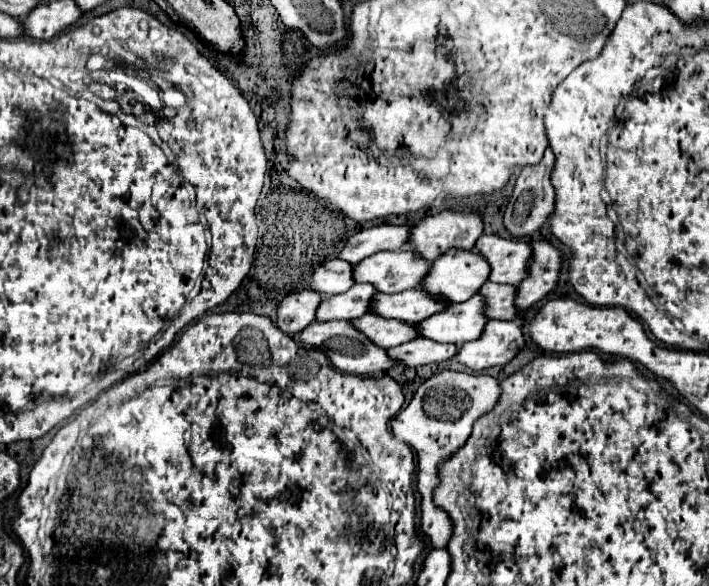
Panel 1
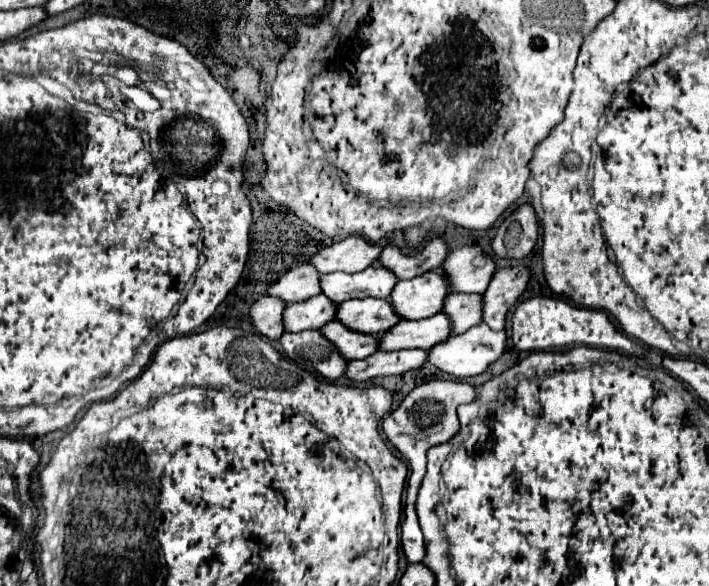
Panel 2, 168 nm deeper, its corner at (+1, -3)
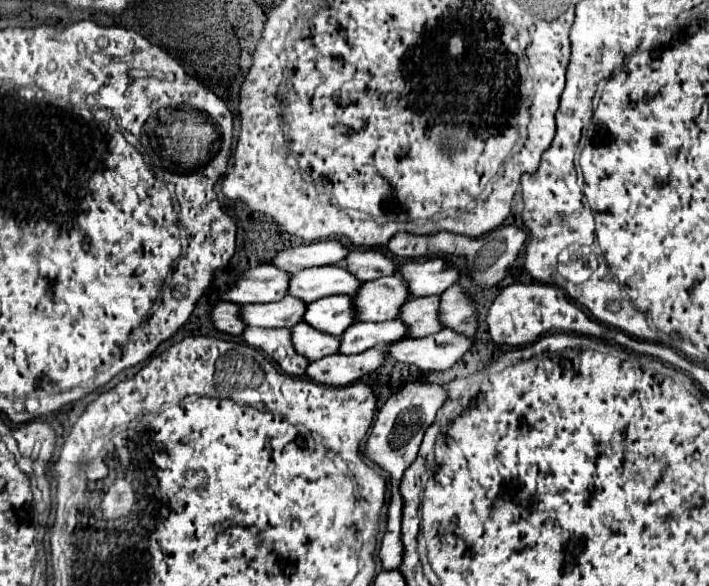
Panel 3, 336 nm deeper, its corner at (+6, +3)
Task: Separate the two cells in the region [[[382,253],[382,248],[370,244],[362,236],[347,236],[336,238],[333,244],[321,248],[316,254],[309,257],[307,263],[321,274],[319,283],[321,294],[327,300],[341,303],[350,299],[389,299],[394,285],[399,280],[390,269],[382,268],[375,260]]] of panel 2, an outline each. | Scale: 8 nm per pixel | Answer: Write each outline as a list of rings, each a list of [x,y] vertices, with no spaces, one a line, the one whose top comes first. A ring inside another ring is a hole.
[[[352,235],[336,238],[333,244],[309,257],[307,263],[321,275],[338,271],[355,273],[375,264],[380,253],[382,248],[379,245],[370,244],[362,236]]]
[[[375,263],[362,272],[323,274],[319,283],[321,294],[327,300],[341,303],[350,299],[389,299],[399,280],[390,269]]]

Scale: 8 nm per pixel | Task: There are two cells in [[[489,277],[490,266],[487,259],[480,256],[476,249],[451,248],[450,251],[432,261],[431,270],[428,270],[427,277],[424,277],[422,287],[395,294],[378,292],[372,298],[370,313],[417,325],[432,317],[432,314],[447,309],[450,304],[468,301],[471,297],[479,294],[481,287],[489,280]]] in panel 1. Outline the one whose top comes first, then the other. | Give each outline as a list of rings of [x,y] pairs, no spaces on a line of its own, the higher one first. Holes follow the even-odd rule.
[[[451,248],[432,261],[431,270],[428,270],[427,277],[424,277],[422,287],[431,296],[440,296],[441,299],[447,300],[448,304],[459,304],[479,294],[489,277],[490,266],[487,259],[480,256],[476,249]]]
[[[419,287],[395,294],[376,293],[372,298],[370,313],[417,325],[449,306],[447,300],[431,296],[423,287]]]

